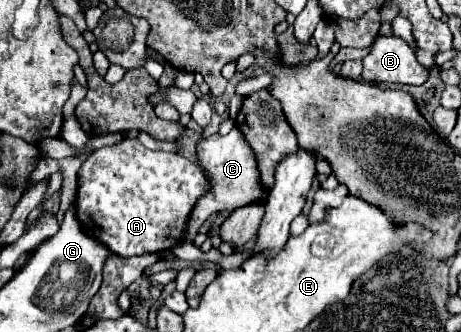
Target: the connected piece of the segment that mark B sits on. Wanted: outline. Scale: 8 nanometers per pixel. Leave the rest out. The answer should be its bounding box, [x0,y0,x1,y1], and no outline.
[362,36,428,86]

